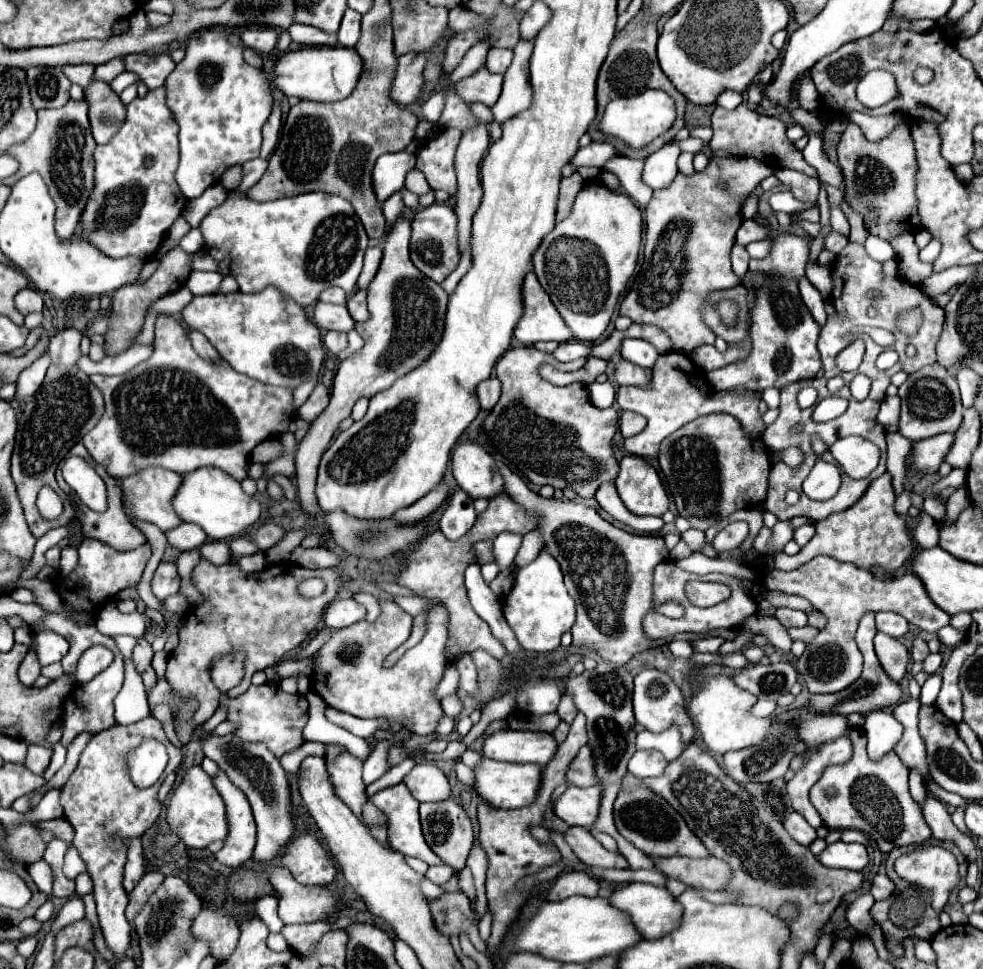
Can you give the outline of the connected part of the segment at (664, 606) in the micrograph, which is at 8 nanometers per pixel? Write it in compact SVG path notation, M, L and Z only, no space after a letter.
M667 601L667 603L661 603L655 607L659 613L665 613L667 617L681 617L683 615L683 607L675 601Z

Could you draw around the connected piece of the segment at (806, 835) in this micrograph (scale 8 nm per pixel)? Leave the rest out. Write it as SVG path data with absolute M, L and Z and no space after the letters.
M791 813L783 825L785 825L787 833L789 833L797 843L801 843L801 845L807 845L807 847L809 847L809 845L817 839L815 829L813 829L799 813Z

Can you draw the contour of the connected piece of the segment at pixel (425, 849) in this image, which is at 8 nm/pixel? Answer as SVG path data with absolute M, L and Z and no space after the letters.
M399 783L399 785L393 785L393 787L387 787L387 789L377 791L377 793L371 797L371 801L389 817L389 837L387 837L387 841L389 841L389 845L391 845L395 851L399 851L399 853L403 853L403 855L409 855L409 857L417 857L417 859L425 861L427 865L439 865L439 863L443 863L443 861L429 849L429 845L427 845L425 839L423 839L421 823L419 823L419 811L417 811L419 801L409 793L409 789L405 787L405 783Z

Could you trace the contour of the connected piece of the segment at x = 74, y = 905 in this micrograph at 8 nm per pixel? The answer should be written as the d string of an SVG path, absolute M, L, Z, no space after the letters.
M71 897L63 909L55 915L53 923L51 923L51 933L59 933L63 927L67 927L69 923L75 923L77 919L85 917L85 909L83 909L83 899L81 897Z

